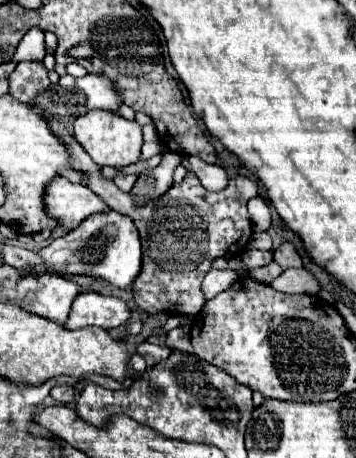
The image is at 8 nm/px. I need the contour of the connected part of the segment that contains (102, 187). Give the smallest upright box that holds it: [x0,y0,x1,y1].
[36,112,258,316]

